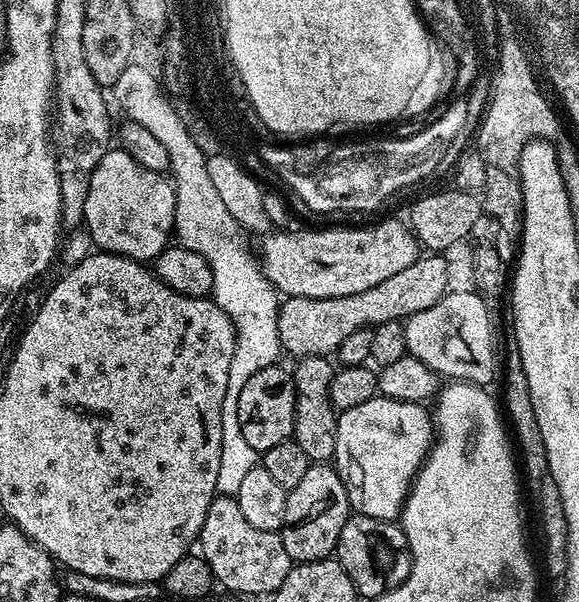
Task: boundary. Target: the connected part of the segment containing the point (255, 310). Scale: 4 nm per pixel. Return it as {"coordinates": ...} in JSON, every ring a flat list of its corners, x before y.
{"coordinates":[[132,67,132,70,125,71,117,84,117,95,120,95,123,107,128,107,132,112,132,120,143,125,144,129,152,134,167,149,167,157,170,159,169,168,171,170,171,182,173,192,177,198,175,205,175,235,180,246,191,249,199,253,211,265,211,277,213,287,211,298,213,302,227,313,227,317,233,322,233,328,237,331,235,337,235,351,231,357,231,373,227,373,227,393,223,397,223,445,221,446,221,456,219,457,219,473,217,474,217,490,220,494,236,496,239,484,243,482,243,476,251,473,253,467,258,466,259,452,251,449,251,445,243,437,243,429,239,429,239,393,243,393,243,385,247,385,247,380,259,373,259,369,267,369,278,362,277,355,282,354,281,342,279,341,279,329,277,328,277,309,279,306,279,292,274,287,265,274,261,272,261,265,256,254,253,255,245,248,245,243,240,239,239,228,236,221,227,213,220,199,215,185,211,182,211,176,205,171,205,164,202,163,200,151,193,147,192,140,182,131,181,125,173,115,173,111,166,107,164,99,161,99,160,92,153,86,153,81,145,71]]}

